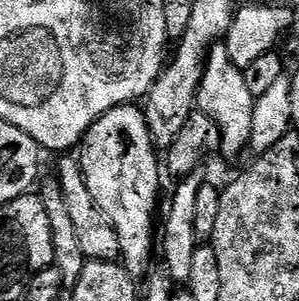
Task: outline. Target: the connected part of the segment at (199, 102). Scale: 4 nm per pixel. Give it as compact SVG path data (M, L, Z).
M223 41L216 43L209 51L207 61L204 62L204 76L196 94L196 105L202 114L214 121L214 125L218 125L221 156L236 159L244 150L246 152L249 150L250 125L254 117L255 104L250 89L246 89L243 70L232 64Z

